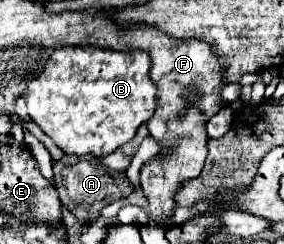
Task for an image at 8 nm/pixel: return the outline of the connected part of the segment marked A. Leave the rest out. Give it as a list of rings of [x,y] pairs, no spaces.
[[[63,155],[59,161],[53,161],[53,181],[61,199],[61,207],[67,207],[81,225],[97,221],[103,207],[119,201],[123,195],[131,195],[133,191],[133,185],[125,173],[115,173],[107,169],[97,157],[89,159]]]

